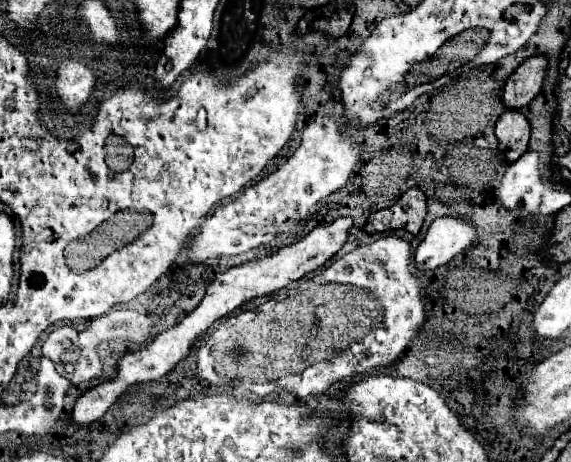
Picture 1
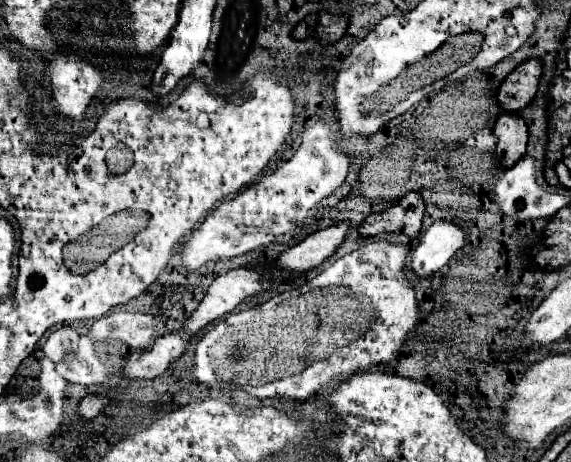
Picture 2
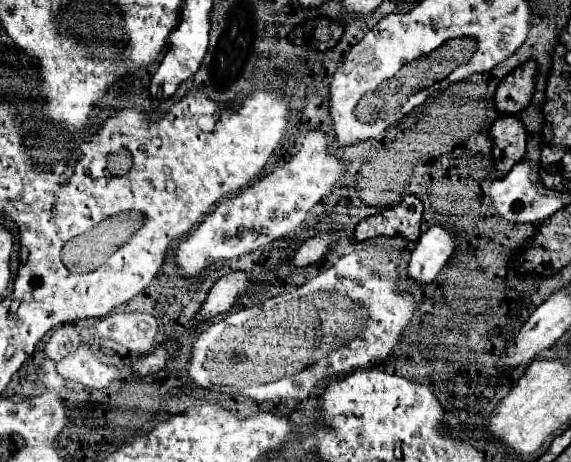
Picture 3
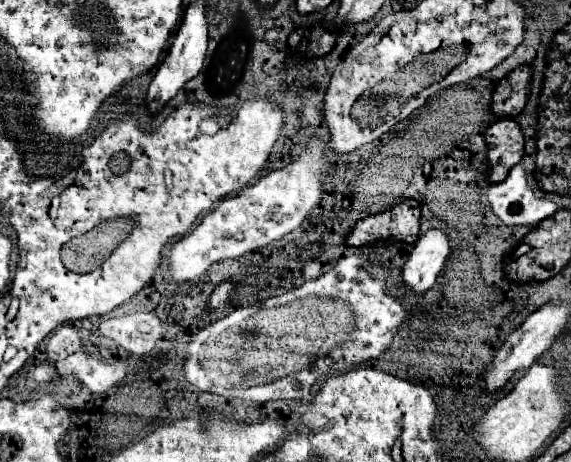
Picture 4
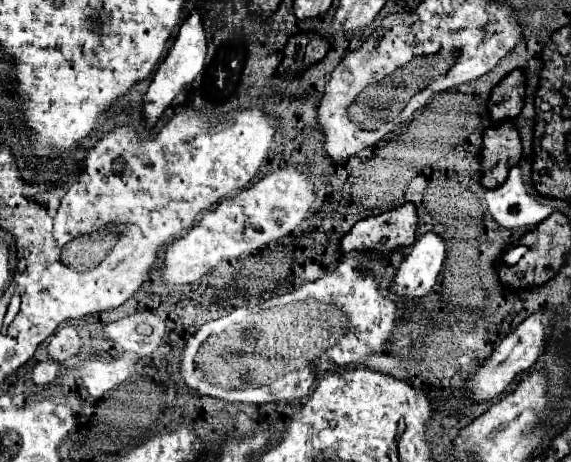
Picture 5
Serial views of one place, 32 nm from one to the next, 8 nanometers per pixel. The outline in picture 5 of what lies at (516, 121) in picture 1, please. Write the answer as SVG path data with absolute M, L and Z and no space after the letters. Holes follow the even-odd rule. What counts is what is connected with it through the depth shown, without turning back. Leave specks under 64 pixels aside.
M498 122L490 126L484 136L484 178L486 188L500 186L508 170L522 158L522 138L514 122Z

